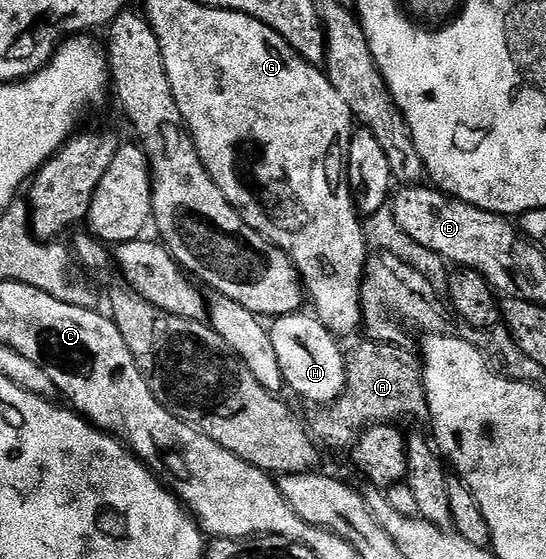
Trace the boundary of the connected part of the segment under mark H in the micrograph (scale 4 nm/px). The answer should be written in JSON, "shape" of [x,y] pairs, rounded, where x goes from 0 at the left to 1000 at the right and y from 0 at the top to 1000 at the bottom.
{"shape":[[[535,558],[529,565],[507,565],[496,574],[502,626],[509,631],[509,655],[516,655],[522,689],[577,726],[599,726],[612,723],[630,703],[634,630],[623,624],[625,610],[610,594],[577,564],[562,565],[560,558]]]}

